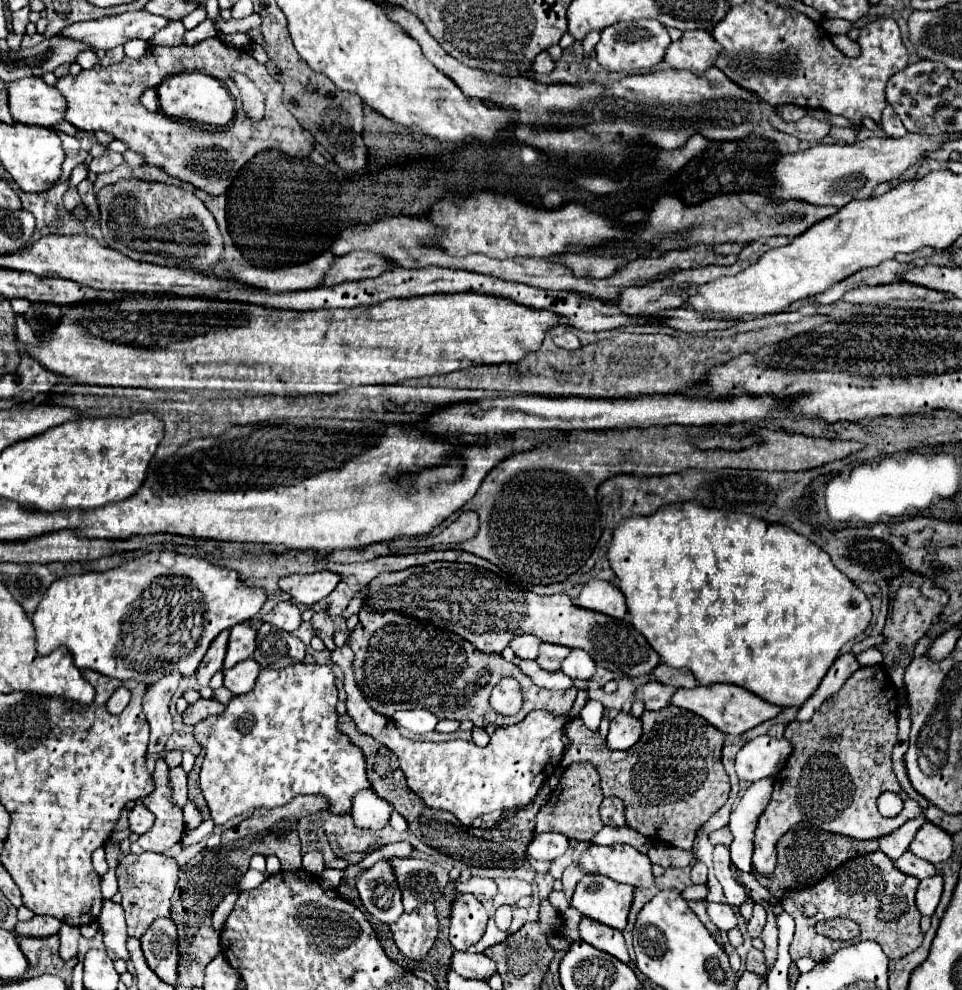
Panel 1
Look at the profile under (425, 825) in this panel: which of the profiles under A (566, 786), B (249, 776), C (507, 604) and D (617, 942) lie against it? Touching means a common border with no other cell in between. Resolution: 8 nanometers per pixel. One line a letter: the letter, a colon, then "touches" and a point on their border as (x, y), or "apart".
A: touches (539, 810)
B: touches (358, 748)
C: apart
D: apart

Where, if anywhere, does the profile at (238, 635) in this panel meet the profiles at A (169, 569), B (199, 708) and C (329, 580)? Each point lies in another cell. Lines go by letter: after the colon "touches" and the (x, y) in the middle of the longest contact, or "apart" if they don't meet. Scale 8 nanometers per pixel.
A: touches (237, 624)
B: apart
C: apart

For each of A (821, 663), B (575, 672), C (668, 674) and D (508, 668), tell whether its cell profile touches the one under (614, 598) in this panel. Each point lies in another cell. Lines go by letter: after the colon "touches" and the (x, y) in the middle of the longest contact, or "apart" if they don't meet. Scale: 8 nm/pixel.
A: touches (625, 598)
B: apart
C: apart
D: apart

